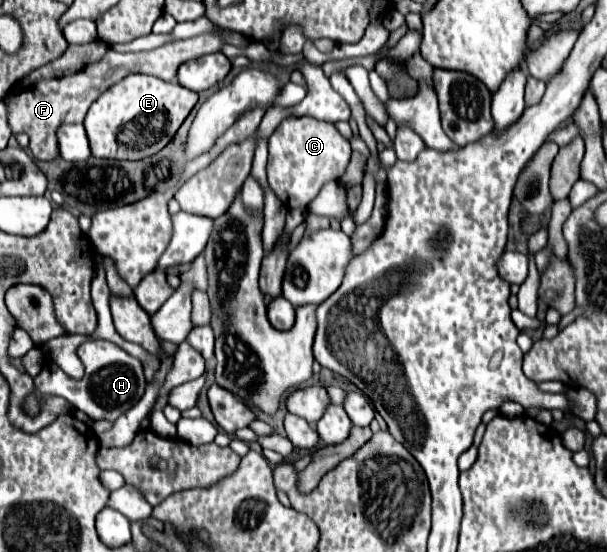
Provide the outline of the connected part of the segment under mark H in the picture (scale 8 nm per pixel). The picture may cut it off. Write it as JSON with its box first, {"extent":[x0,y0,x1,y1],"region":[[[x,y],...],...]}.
{"extent":[25,341,145,421],"region":[[[85,341],[77,347],[77,355],[85,365],[85,377],[75,381],[67,377],[59,365],[55,365],[51,359],[43,361],[41,373],[35,377],[35,389],[37,393],[25,401],[25,409],[29,413],[37,413],[39,401],[43,395],[57,395],[71,403],[71,407],[83,411],[93,421],[105,419],[115,421],[121,413],[131,409],[145,393],[145,377],[143,377],[143,365],[139,359],[131,357],[127,351],[123,351],[119,345],[111,341]]]}

